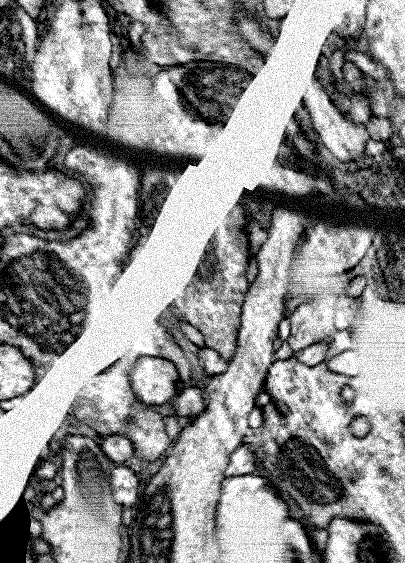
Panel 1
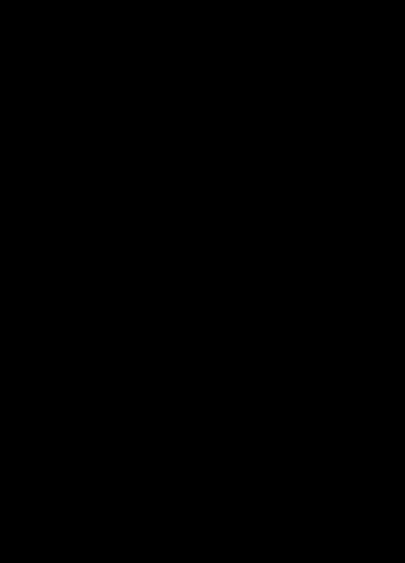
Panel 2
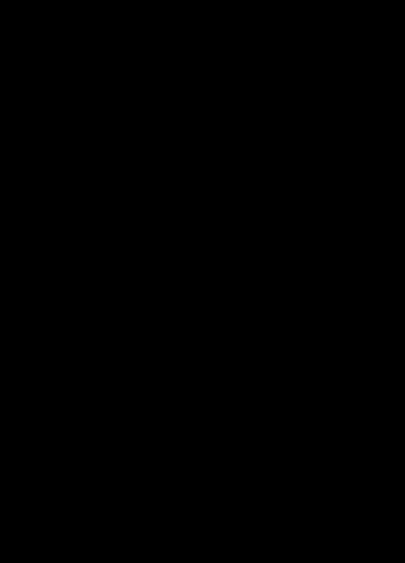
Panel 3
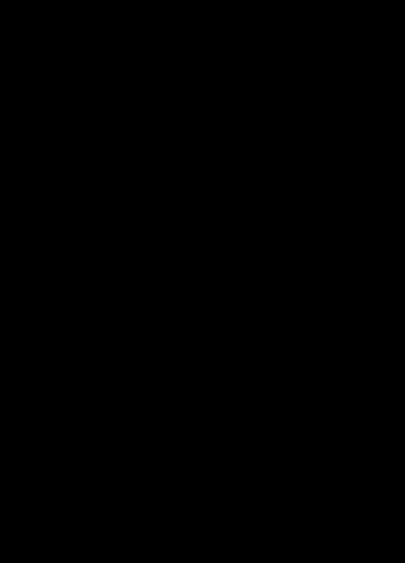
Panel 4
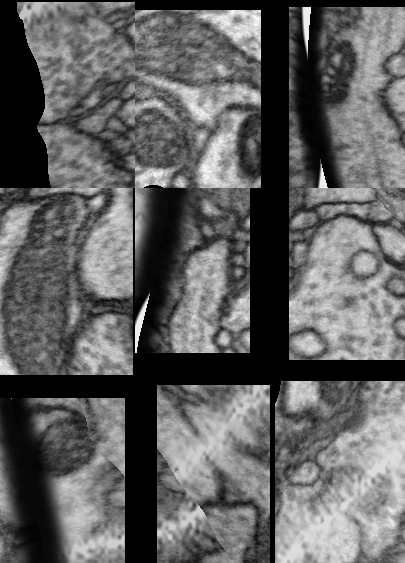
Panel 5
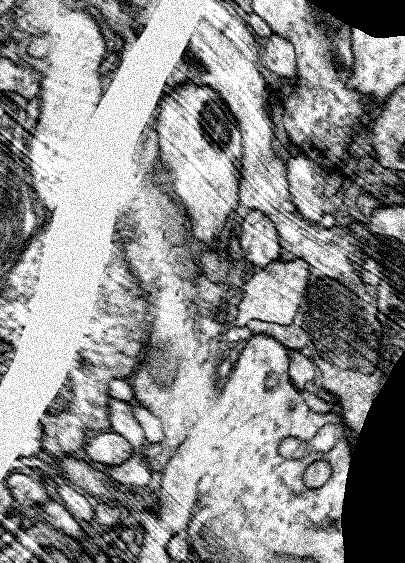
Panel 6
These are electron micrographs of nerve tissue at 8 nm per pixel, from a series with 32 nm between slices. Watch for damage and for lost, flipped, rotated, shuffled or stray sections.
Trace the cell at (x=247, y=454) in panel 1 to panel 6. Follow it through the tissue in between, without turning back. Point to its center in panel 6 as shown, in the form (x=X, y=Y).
(x=178, y=548)

